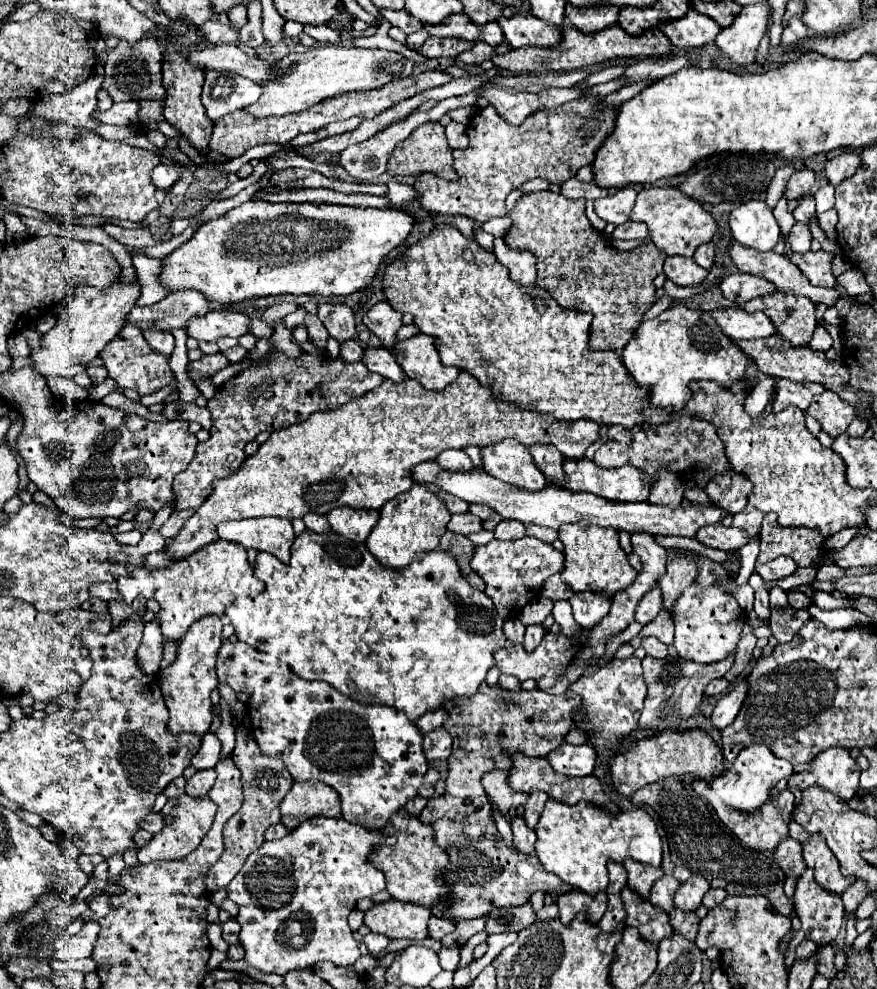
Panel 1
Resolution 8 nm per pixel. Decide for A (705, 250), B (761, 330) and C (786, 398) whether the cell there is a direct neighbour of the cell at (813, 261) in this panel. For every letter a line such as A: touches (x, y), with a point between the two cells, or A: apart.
A: apart
B: apart
C: apart

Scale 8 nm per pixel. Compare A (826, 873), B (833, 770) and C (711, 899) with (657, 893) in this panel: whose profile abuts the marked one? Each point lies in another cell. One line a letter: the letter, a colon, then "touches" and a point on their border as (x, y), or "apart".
A: apart
B: apart
C: apart

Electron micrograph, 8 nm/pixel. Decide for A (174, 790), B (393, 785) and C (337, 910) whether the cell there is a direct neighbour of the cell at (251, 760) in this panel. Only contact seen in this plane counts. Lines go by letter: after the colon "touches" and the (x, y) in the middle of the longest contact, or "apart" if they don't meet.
A: apart
B: touches (270, 757)
C: touches (244, 862)

